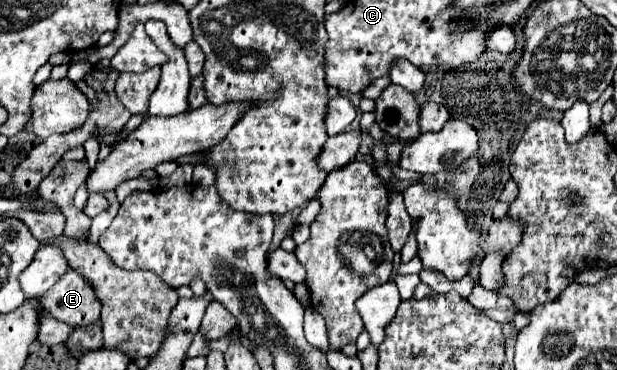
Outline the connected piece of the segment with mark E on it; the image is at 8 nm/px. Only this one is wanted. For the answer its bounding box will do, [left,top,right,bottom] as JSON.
[40,269,102,327]

